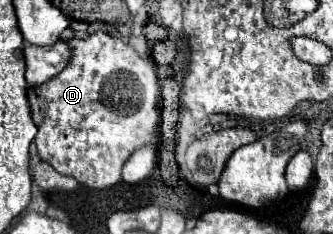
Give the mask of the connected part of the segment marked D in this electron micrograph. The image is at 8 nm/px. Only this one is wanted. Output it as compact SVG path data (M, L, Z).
M104 31L88 35L86 39L72 37L68 39L68 45L72 55L62 73L42 85L28 89L32 119L38 127L34 143L40 159L50 163L58 173L70 175L90 189L106 189L118 183L120 167L136 149L140 149L140 145L158 141L160 89L156 67L152 59L140 57L132 45Z

